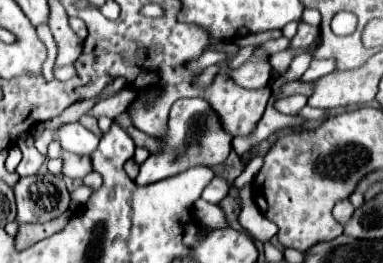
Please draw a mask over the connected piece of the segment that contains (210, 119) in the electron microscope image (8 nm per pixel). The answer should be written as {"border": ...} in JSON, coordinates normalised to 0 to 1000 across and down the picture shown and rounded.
{"border":[[[470,376],[454,392],[444,422],[444,506],[433,506],[433,529],[423,529],[428,574],[392,589],[371,627],[366,658],[355,673],[360,703],[392,703],[402,688],[433,681],[465,650],[480,650],[507,627],[538,627],[559,635],[585,620],[585,605],[601,582],[601,513],[569,483],[569,437],[559,437],[554,407],[533,376]]]}

